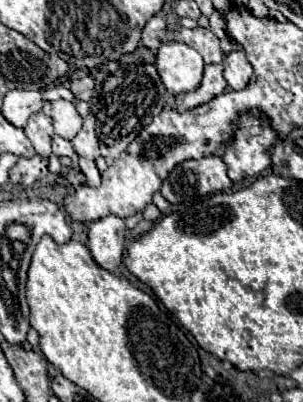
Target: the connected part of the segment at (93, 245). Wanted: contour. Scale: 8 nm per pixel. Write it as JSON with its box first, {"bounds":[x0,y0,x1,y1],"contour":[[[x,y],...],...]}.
{"bounds":[87,214,125,272],"contour":[[[111,214],[91,222],[87,246],[101,268],[115,272],[123,262],[125,220]]]}

